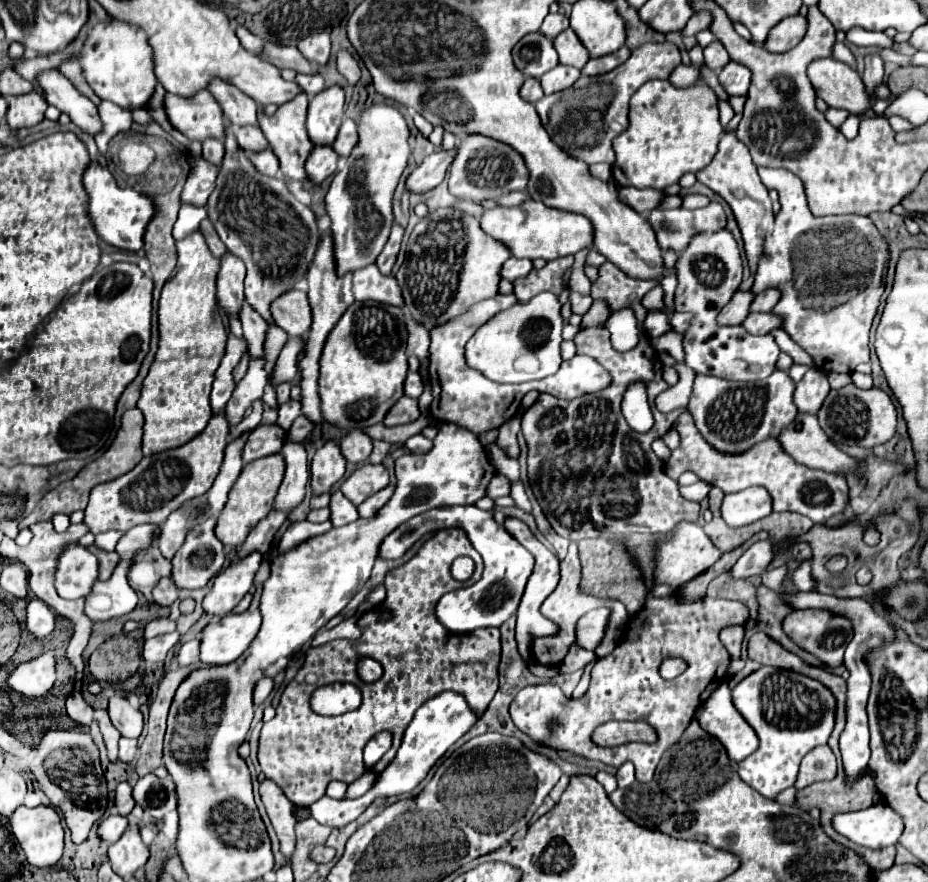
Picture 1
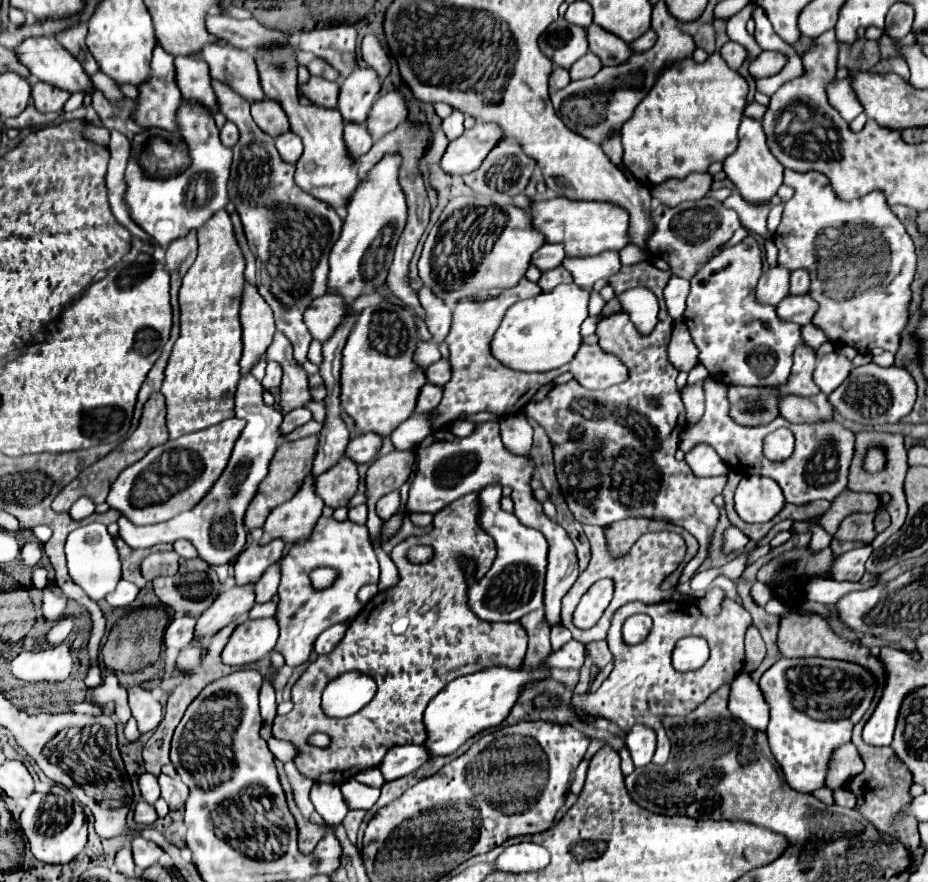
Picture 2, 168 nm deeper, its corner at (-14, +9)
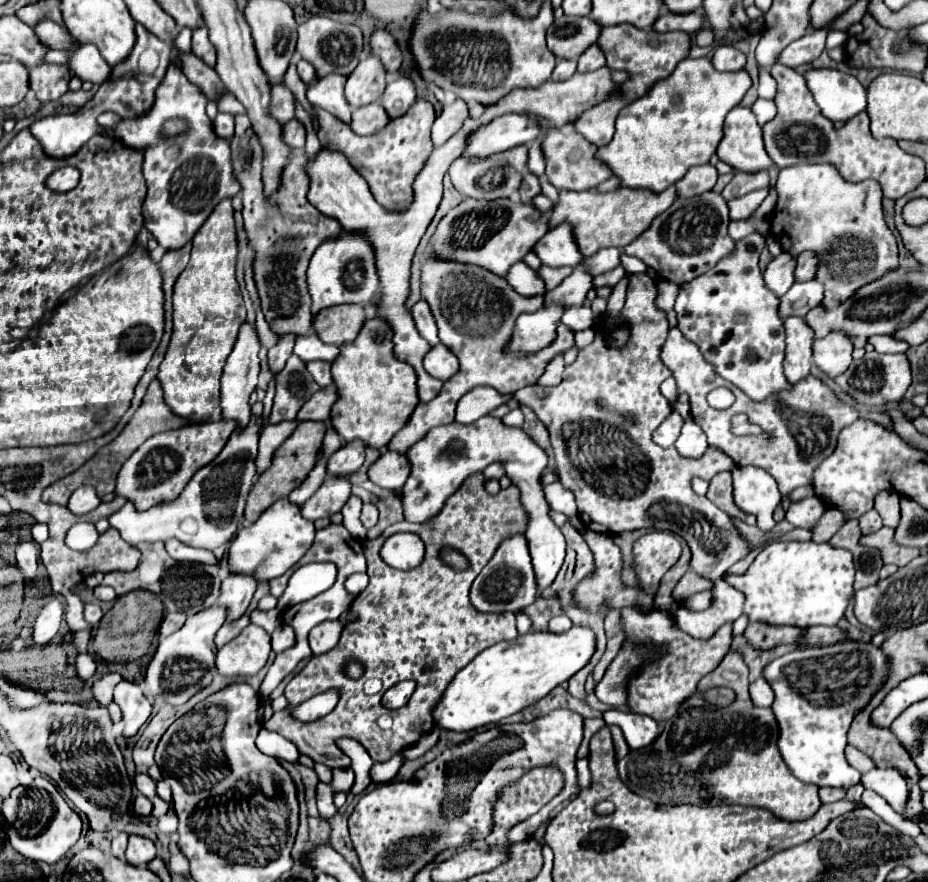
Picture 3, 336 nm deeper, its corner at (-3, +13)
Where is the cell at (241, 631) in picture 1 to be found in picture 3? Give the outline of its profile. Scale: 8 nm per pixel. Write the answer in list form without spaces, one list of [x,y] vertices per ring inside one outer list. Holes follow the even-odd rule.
[[[249,624],[235,640],[225,644],[217,652],[217,670],[221,676],[253,676],[257,674],[271,652],[271,638],[269,634]]]

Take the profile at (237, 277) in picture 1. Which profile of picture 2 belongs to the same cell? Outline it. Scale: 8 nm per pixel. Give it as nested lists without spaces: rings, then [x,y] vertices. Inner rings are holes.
[[[250,282],[244,284],[242,302],[240,302],[240,322],[242,322],[242,342],[244,342],[240,368],[242,372],[250,372],[252,364],[258,360],[260,354],[266,352],[268,344],[272,342],[272,334],[276,332],[270,306],[260,296],[258,288]]]

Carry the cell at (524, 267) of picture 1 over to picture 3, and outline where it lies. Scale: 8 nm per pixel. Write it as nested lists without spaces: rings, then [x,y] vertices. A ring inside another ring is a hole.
[[[557,224],[555,228],[551,228],[541,242],[537,242],[537,246],[533,248],[537,252],[537,256],[541,258],[541,262],[545,266],[579,266],[579,262],[583,260],[583,254],[579,252],[579,246],[573,238],[573,226],[571,224]]]

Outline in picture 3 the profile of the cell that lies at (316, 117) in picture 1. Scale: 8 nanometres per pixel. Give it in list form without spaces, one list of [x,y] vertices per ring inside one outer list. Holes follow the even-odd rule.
[[[369,56],[359,62],[355,72],[345,84],[345,94],[353,108],[379,102],[387,86],[387,70],[377,56]]]

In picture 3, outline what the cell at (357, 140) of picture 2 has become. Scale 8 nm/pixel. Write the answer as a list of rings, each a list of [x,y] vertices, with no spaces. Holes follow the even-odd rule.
[[[367,104],[367,106],[353,110],[351,126],[353,126],[353,132],[357,132],[361,136],[369,136],[369,134],[375,134],[381,128],[385,128],[389,124],[389,120],[391,118],[381,104]]]

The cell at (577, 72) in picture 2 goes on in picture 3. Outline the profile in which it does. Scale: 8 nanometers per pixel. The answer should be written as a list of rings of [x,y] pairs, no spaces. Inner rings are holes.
[[[593,44],[593,46],[589,46],[589,50],[585,50],[585,54],[581,54],[577,72],[593,72],[603,66],[605,66],[605,54],[599,44]]]

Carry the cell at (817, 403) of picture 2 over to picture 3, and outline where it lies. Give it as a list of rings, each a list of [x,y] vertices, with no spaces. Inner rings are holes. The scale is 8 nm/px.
[[[751,234],[737,242],[737,250],[723,258],[709,274],[695,278],[689,284],[683,284],[679,296],[675,300],[675,312],[679,320],[679,330],[695,342],[705,354],[707,362],[713,362],[717,374],[733,382],[741,388],[749,398],[765,400],[767,396],[775,394],[777,390],[789,388],[789,382],[783,374],[783,354],[785,354],[785,330],[783,320],[779,318],[779,298],[765,286],[763,274],[759,270],[759,254],[765,248],[765,238],[759,234]]]

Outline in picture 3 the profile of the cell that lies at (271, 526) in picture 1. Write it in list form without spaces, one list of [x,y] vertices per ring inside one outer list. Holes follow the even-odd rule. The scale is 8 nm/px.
[[[227,574],[223,578],[221,596],[217,604],[225,608],[227,620],[239,620],[247,612],[249,602],[255,594],[255,588],[257,584],[253,582],[253,578],[241,578],[237,574]]]

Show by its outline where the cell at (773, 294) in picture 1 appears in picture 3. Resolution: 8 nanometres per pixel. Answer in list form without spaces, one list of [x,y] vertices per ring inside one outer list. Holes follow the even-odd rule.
[[[811,250],[801,252],[799,258],[797,258],[797,270],[795,270],[797,282],[813,280],[815,272],[817,272],[817,266],[819,266],[819,258],[817,258],[815,252],[811,252]]]

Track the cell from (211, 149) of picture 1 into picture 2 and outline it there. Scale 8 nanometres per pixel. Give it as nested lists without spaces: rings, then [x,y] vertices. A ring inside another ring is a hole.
[[[226,122],[226,124],[224,124],[224,128],[220,130],[220,140],[222,140],[222,144],[224,144],[224,146],[232,148],[232,146],[238,142],[238,128],[236,128],[236,124]]]

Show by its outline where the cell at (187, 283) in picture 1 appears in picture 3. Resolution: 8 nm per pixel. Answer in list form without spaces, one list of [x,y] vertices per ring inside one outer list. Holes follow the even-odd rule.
[[[231,198],[219,202],[213,214],[205,220],[201,230],[193,238],[193,250],[189,266],[181,272],[175,282],[173,292],[173,336],[165,354],[165,360],[159,366],[159,380],[165,390],[167,406],[183,418],[193,422],[215,422],[221,420],[219,406],[219,380],[223,374],[223,366],[227,356],[231,354],[241,324],[245,322],[245,306],[243,296],[239,292],[239,284],[235,280],[235,264],[237,264],[237,230],[233,218]]]

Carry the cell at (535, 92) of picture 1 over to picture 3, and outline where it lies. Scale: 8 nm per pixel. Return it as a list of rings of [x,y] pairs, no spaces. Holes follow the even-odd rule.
[[[561,60],[553,70],[551,80],[569,80],[577,72],[577,60]]]

